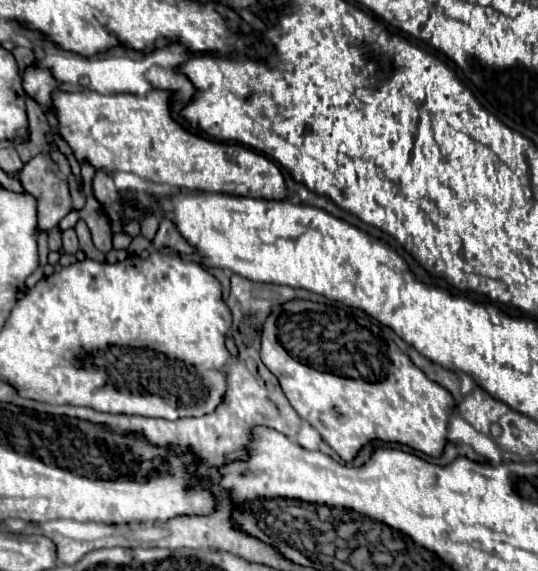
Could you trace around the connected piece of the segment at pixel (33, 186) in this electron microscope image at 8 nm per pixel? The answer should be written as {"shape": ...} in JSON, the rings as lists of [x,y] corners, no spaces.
{"shape":[[[36,154],[32,156],[24,166],[22,166],[22,172],[18,172],[18,180],[22,182],[24,190],[34,194],[38,198],[38,228],[40,228],[40,234],[38,236],[38,255],[39,266],[37,270],[26,279],[26,287],[34,287],[38,281],[44,277],[43,268],[48,263],[48,230],[56,228],[58,222],[72,210],[72,196],[70,196],[70,188],[68,184],[58,176],[58,170],[56,170],[56,162],[48,156],[48,154]]]}

